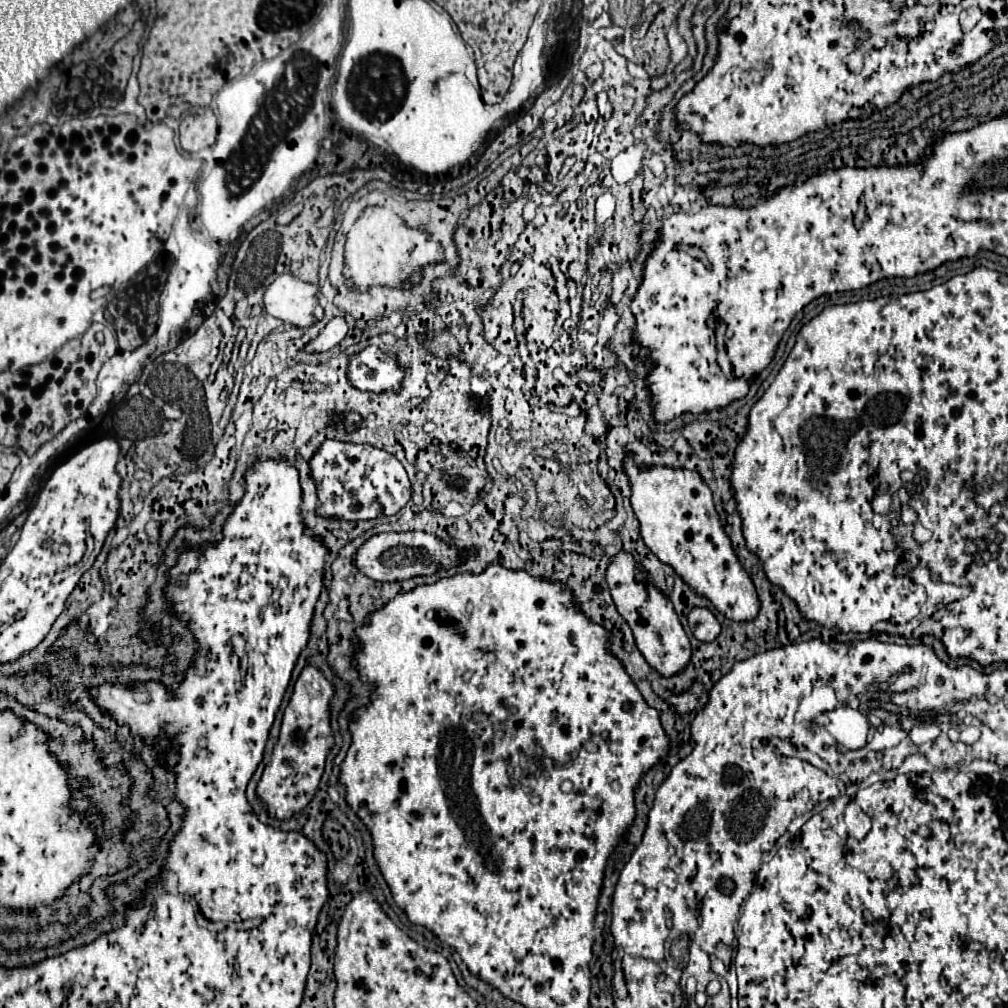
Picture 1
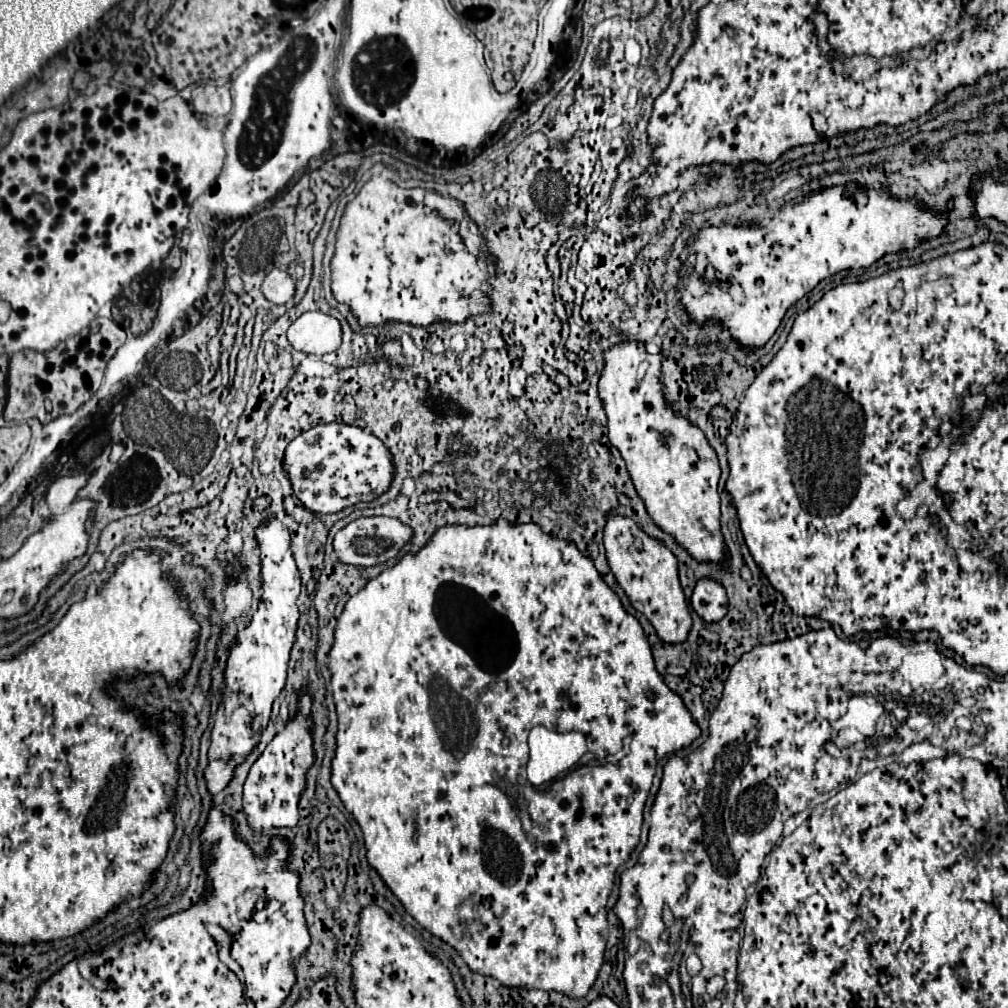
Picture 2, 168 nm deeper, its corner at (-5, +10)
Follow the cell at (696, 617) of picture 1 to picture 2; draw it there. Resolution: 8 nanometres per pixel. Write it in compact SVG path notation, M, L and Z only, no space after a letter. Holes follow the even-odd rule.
M701 579L691 595L691 607L707 623L721 621L727 615L725 589L711 579Z

